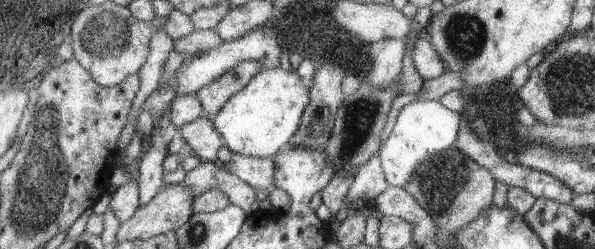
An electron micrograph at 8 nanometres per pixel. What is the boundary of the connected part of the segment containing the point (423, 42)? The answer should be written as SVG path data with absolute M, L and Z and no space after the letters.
M424 28L420 29L418 41L410 47L410 51L412 51L414 68L424 80L432 80L446 73L446 63L436 53Z

